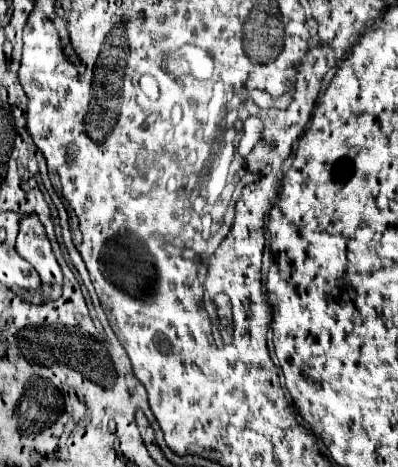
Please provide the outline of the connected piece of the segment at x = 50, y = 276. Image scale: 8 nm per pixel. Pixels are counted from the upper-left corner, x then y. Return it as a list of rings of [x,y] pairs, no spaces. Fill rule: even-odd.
[[[34,212],[22,214],[22,218],[20,218],[16,250],[26,262],[30,262],[36,268],[36,272],[42,278],[44,292],[38,292],[38,304],[58,300],[62,296],[64,276],[62,276],[62,270],[52,252],[46,230]]]

